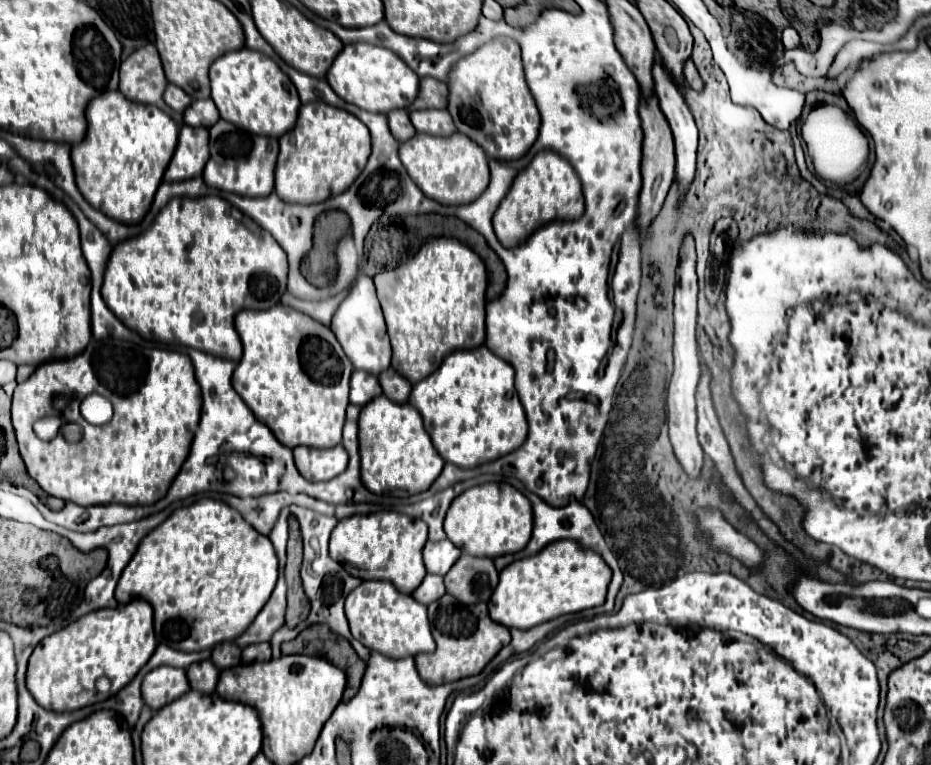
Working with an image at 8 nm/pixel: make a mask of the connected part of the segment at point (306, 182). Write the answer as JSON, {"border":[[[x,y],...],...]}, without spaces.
{"border":[[[325,101],[301,105],[295,127],[279,139],[275,193],[289,203],[321,203],[345,191],[365,169],[369,155],[369,129],[357,117]]]}

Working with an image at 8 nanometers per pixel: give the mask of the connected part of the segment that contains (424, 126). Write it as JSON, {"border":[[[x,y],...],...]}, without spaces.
{"border":[[[423,109],[423,111],[411,111],[409,113],[413,127],[417,133],[429,133],[429,135],[439,135],[447,137],[455,133],[453,119],[449,117],[447,109]]]}

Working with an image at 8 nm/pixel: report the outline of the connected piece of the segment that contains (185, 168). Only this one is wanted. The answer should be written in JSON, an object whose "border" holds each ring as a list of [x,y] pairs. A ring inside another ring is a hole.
{"border":[[[183,125],[175,155],[163,175],[163,181],[185,181],[203,173],[209,159],[209,133],[205,127]]]}

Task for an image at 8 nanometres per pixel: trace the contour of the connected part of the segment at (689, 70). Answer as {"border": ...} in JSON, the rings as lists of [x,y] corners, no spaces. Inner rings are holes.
{"border":[[[689,59],[687,63],[685,63],[685,81],[687,81],[687,85],[691,87],[691,89],[695,89],[695,91],[701,91],[703,87],[705,87],[705,83],[703,83],[703,79],[699,77],[699,73],[697,73],[697,69],[695,69],[695,65],[693,65],[693,61]]]}

